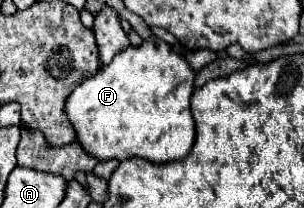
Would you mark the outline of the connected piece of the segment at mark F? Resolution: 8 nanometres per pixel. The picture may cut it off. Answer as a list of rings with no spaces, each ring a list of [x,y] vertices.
[[[158,37],[142,39],[138,47],[128,45],[68,97],[66,115],[76,129],[76,141],[100,161],[144,157],[168,163],[186,157],[196,137],[190,113],[194,77],[190,63]]]

